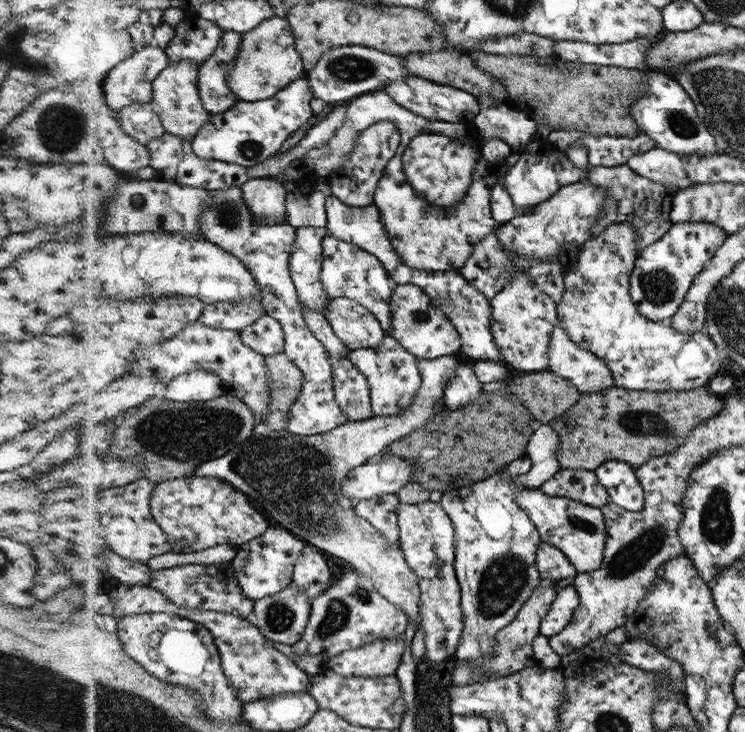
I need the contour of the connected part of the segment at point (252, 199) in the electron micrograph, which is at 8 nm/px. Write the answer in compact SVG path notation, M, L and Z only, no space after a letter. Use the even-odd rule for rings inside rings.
M256 178L243 184L242 189L256 215L256 224L272 226L288 222L289 190L279 178Z

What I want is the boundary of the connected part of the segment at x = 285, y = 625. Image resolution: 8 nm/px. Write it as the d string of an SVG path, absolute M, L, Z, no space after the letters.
M294 582L286 590L256 601L258 626L273 642L288 646L304 638L313 615L313 601Z

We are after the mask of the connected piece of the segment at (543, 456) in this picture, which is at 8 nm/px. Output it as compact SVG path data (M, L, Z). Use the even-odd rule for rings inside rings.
M541 425L530 437L527 457L532 460L532 468L524 475L515 475L514 483L522 484L528 489L539 489L548 479L552 478L561 464L556 458L556 449L560 436L551 425Z

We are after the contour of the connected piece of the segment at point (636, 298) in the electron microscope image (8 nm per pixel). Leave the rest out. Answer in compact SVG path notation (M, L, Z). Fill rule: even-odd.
M710 222L673 224L658 242L645 247L629 279L629 293L641 316L667 322L681 309L693 281L706 268L727 240L725 229Z

